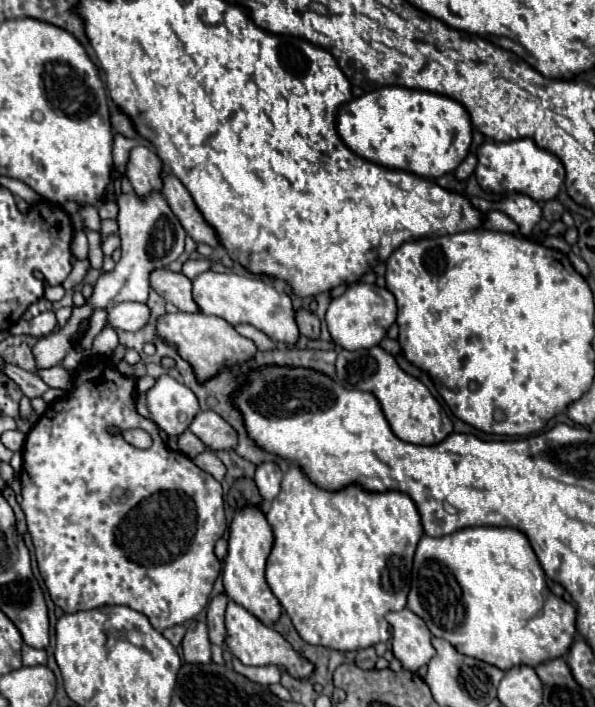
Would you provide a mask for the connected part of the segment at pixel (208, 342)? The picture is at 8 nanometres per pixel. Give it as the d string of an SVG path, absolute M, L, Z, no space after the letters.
M185 312L165 314L157 322L157 334L165 338L169 344L175 344L181 358L185 358L193 366L195 380L199 384L205 384L207 380L215 378L225 368L233 368L237 364L253 360L257 352L255 344L249 338L243 338L241 334L237 334L231 324L227 324L225 320L217 316L205 316L199 312L197 314L185 314Z

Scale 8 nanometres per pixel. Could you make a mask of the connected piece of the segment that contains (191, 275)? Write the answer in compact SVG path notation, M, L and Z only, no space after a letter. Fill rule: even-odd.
M187 260L185 264L183 264L183 274L189 278L189 280L195 280L201 272L205 272L205 270L209 270L209 262L207 260Z

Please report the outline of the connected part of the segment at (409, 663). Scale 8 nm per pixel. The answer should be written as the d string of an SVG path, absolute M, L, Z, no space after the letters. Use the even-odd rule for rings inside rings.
M403 608L401 612L389 612L387 620L393 626L393 654L403 668L417 672L421 666L427 666L435 656L427 624L409 608Z

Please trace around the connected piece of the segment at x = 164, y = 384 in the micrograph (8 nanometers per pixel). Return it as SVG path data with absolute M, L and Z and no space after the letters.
M165 374L147 392L147 408L161 430L169 436L179 436L197 416L199 402L187 386Z

